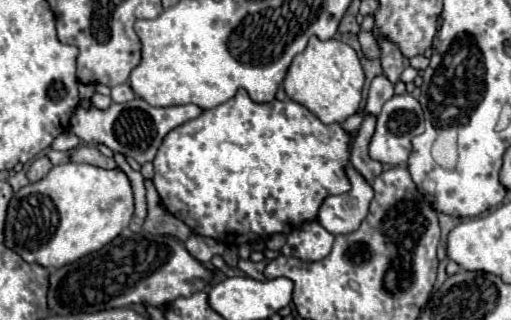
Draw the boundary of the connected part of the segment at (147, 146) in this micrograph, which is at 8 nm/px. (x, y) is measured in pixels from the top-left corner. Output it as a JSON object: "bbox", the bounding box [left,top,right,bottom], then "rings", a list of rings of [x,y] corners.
{"bbox":[70,98,202,164],"rings":[[[134,98],[132,102],[124,104],[112,104],[108,110],[98,110],[98,108],[88,108],[84,110],[78,106],[74,110],[74,116],[70,120],[70,130],[84,140],[86,144],[104,144],[112,152],[124,154],[134,158],[138,164],[154,160],[158,146],[162,144],[162,138],[176,126],[196,118],[202,114],[202,108],[196,104],[182,104],[182,106],[168,106],[168,108],[156,108],[144,102],[142,98]]]}

